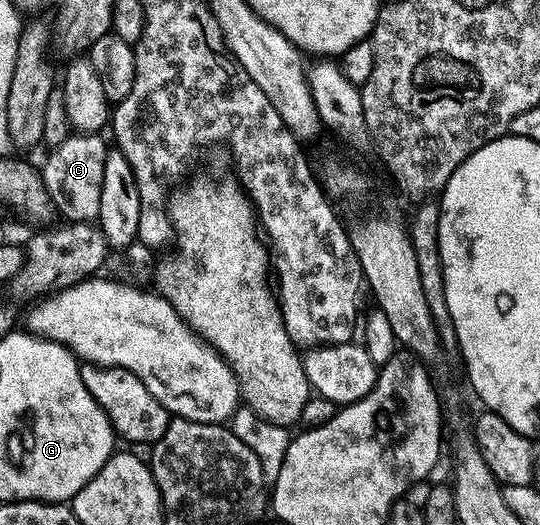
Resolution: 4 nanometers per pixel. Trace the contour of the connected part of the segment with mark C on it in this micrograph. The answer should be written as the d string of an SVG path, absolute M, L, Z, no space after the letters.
M73 133L62 145L47 152L48 160L42 166L44 190L47 198L73 223L92 223L99 220L102 205L102 169L110 150L96 133Z

